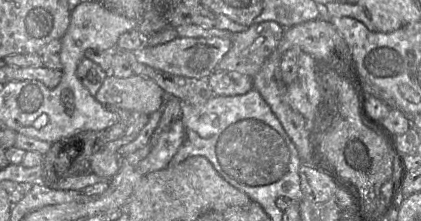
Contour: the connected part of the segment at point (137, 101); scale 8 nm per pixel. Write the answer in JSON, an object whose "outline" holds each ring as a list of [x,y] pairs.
{"outline":[[[133,74],[128,78],[108,75],[95,99],[104,105],[114,105],[130,112],[150,115],[164,103],[165,91],[153,80]]]}

